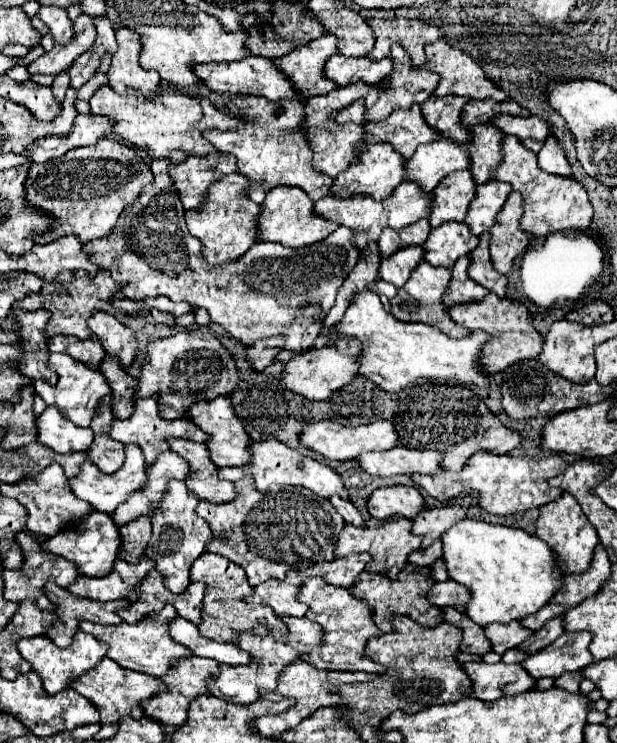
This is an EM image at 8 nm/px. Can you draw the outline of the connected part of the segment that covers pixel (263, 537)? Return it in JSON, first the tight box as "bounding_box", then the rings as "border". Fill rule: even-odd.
{"bounding_box":[197,475,345,585],"border":[[[245,475],[235,483],[237,499],[231,503],[209,503],[199,501],[197,515],[203,517],[215,535],[221,531],[227,535],[227,543],[237,549],[221,549],[221,541],[211,541],[207,551],[227,557],[241,565],[251,585],[263,583],[265,579],[281,577],[291,569],[307,567],[315,561],[333,561],[335,545],[345,521],[329,499],[313,495],[305,487],[283,487],[279,493],[253,489],[253,479]]]}

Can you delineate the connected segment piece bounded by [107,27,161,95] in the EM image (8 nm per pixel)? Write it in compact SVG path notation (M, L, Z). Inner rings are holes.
M121 27L117 31L117 43L119 51L111 59L111 67L107 71L109 87L113 91L125 95L129 89L135 89L139 93L153 93L159 91L161 79L155 71L145 71L139 65L141 55L141 35L137 31Z

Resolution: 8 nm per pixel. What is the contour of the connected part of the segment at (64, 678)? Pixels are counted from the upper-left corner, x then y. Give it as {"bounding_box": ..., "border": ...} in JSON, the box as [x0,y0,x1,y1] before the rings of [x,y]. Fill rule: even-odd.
{"bounding_box":[17,631,105,695],"border":[[[79,631],[75,635],[73,645],[67,647],[67,649],[59,649],[45,635],[31,637],[31,639],[21,639],[17,643],[17,649],[33,665],[33,669],[41,675],[43,687],[49,695],[57,695],[57,693],[65,691],[69,687],[69,683],[73,683],[73,679],[79,679],[85,671],[91,671],[93,667],[97,667],[97,663],[105,657],[105,643],[101,643],[99,639],[93,639],[93,635],[87,635],[83,631]]]}

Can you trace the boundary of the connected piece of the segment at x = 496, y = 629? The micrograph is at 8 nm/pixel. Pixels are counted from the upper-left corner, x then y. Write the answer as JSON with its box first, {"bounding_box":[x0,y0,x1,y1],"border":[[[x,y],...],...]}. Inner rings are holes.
{"bounding_box":[485,621,533,653],"border":[[[513,621],[513,623],[507,623],[507,625],[493,623],[493,625],[485,627],[485,635],[489,637],[493,651],[505,653],[507,649],[519,647],[525,639],[529,639],[529,635],[533,635],[533,629],[523,627],[521,621]]]}

